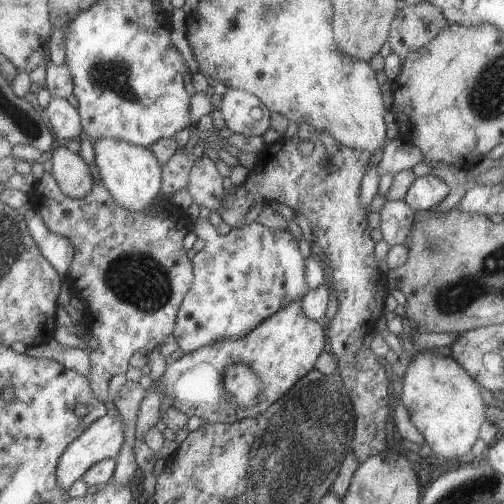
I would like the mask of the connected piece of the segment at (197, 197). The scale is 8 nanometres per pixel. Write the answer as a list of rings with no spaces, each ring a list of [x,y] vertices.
[[[202,156],[190,171],[187,190],[200,207],[217,212],[222,206],[221,198],[227,192],[222,184],[223,176],[218,172],[214,161],[208,156]]]

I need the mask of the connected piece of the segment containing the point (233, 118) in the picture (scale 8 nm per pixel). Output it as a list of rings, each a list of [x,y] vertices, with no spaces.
[[[228,89],[222,96],[219,110],[225,125],[247,138],[263,135],[270,128],[271,112],[250,92]]]

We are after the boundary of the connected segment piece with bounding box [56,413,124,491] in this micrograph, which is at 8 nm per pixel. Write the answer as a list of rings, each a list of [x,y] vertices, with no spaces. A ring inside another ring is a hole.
[[[105,414],[102,418],[96,419],[82,434],[78,436],[60,456],[57,464],[58,486],[67,491],[75,480],[81,476],[97,462],[107,458],[117,458],[123,443],[123,417],[119,414],[112,416]]]

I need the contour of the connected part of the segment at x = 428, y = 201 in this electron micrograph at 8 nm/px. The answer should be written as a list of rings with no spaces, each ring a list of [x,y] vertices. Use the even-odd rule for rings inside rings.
[[[431,173],[416,177],[404,199],[417,213],[436,208],[448,195],[449,184]]]

